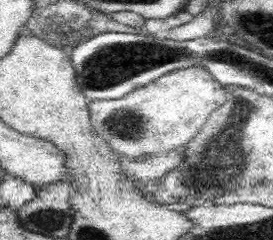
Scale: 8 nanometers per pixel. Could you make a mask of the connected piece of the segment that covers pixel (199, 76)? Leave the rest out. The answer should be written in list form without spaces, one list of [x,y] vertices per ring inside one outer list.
[[[187,68],[174,71],[151,81],[128,93],[125,97],[114,100],[92,101],[88,104],[88,112],[93,131],[107,143],[113,152],[126,153],[133,157],[141,157],[145,153],[157,153],[185,146],[193,140],[203,127],[204,121],[225,101],[224,86],[215,82],[201,68]]]

